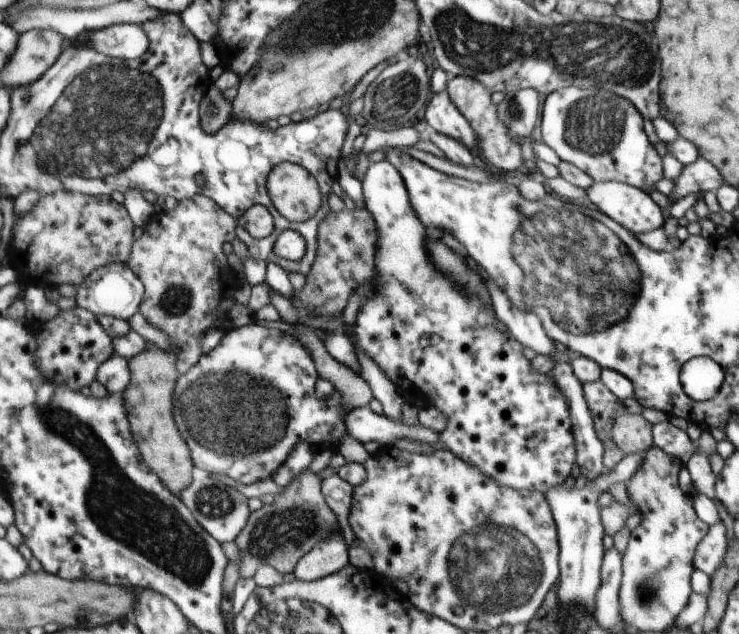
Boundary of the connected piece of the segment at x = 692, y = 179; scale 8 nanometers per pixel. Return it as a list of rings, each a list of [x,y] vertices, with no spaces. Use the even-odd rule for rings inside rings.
[[[697,157],[692,163],[682,166],[681,172],[673,180],[672,193],[669,195],[667,206],[661,208],[661,215],[665,221],[670,216],[670,208],[677,200],[688,194],[703,194],[707,191],[715,192],[722,184],[719,172],[704,158]]]

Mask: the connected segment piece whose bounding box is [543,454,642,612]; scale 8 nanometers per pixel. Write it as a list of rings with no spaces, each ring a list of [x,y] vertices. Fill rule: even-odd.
[[[642,454],[623,455],[613,468],[601,473],[594,481],[586,482],[581,489],[575,488],[572,484],[567,489],[561,484],[543,493],[559,531],[560,581],[556,594],[562,608],[563,604],[567,604],[588,608],[590,612],[594,609],[595,596],[600,586],[600,566],[604,556],[602,545],[604,530],[600,521],[600,510],[596,504],[597,497],[616,482],[629,485],[632,474],[639,468],[641,461]]]

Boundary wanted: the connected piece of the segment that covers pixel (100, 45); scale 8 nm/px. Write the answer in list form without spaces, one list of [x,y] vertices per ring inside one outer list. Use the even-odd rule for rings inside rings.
[[[118,24],[92,32],[89,37],[81,34],[77,39],[69,40],[67,45],[71,47],[93,47],[95,50],[113,58],[136,60],[148,52],[150,40],[143,26],[138,24]]]

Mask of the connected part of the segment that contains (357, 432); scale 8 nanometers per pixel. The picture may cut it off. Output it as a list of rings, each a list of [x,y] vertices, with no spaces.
[[[355,407],[346,412],[344,425],[347,434],[362,442],[378,442],[381,446],[392,446],[397,439],[417,440],[425,444],[433,444],[439,440],[437,432],[429,427],[417,425],[409,427],[401,420],[392,420],[385,415],[373,413],[369,407]]]

